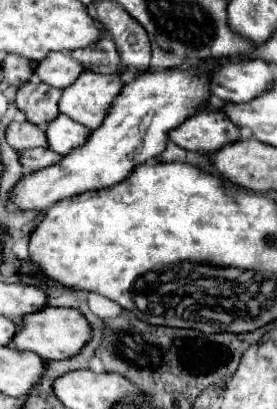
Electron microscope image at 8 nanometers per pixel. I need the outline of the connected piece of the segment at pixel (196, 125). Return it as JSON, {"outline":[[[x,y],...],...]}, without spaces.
{"outline":[[[196,112],[186,118],[178,128],[168,132],[168,138],[194,152],[216,152],[224,144],[238,140],[238,130],[234,124],[220,112]]]}

